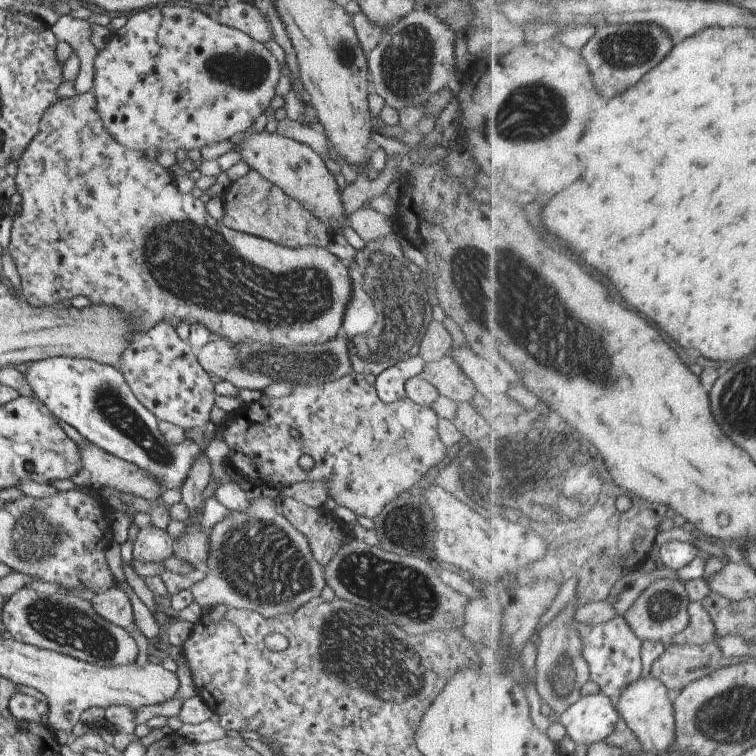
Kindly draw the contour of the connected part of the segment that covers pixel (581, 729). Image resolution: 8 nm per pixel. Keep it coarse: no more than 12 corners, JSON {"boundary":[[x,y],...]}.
{"boundary":[[607,693],[580,697],[559,722],[577,744],[611,736],[620,717]]}

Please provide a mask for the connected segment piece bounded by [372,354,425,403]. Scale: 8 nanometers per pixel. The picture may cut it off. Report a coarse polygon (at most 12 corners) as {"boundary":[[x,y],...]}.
{"boundary":[[417,354],[377,373],[372,384],[384,403],[403,399],[406,380],[419,376]]}

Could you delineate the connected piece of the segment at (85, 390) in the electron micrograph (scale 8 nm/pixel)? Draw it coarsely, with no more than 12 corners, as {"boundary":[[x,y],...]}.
{"boundary":[[49,357],[23,376],[54,417],[179,489],[201,453],[172,445],[121,371]]}

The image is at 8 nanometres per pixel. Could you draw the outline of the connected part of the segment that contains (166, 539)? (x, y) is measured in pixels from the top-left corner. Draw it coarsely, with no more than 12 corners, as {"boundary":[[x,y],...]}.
{"boundary":[[148,524],[132,538],[132,559],[163,562],[175,542]]}

